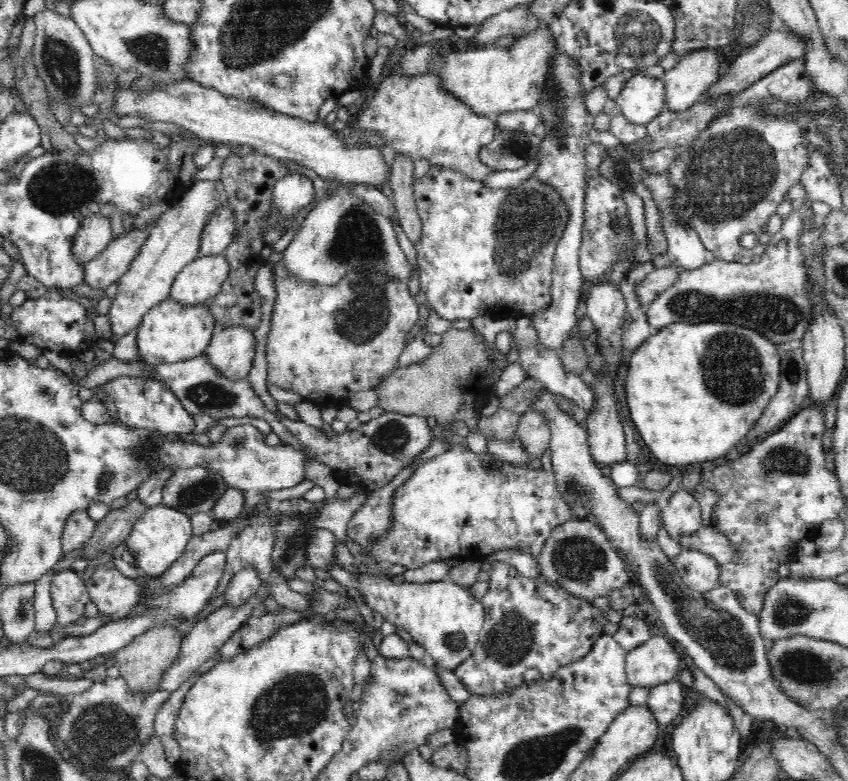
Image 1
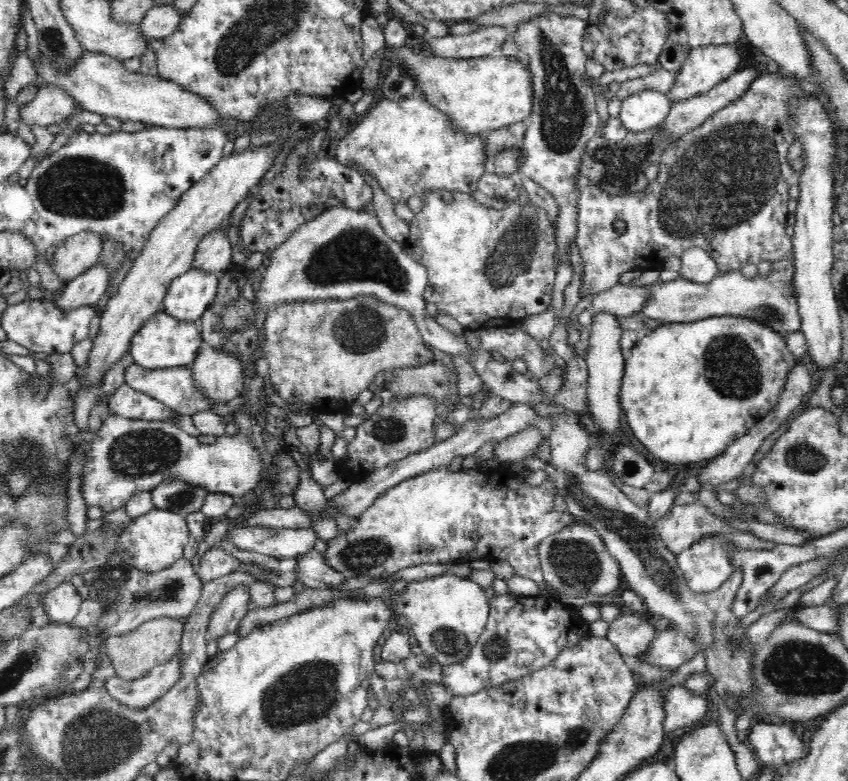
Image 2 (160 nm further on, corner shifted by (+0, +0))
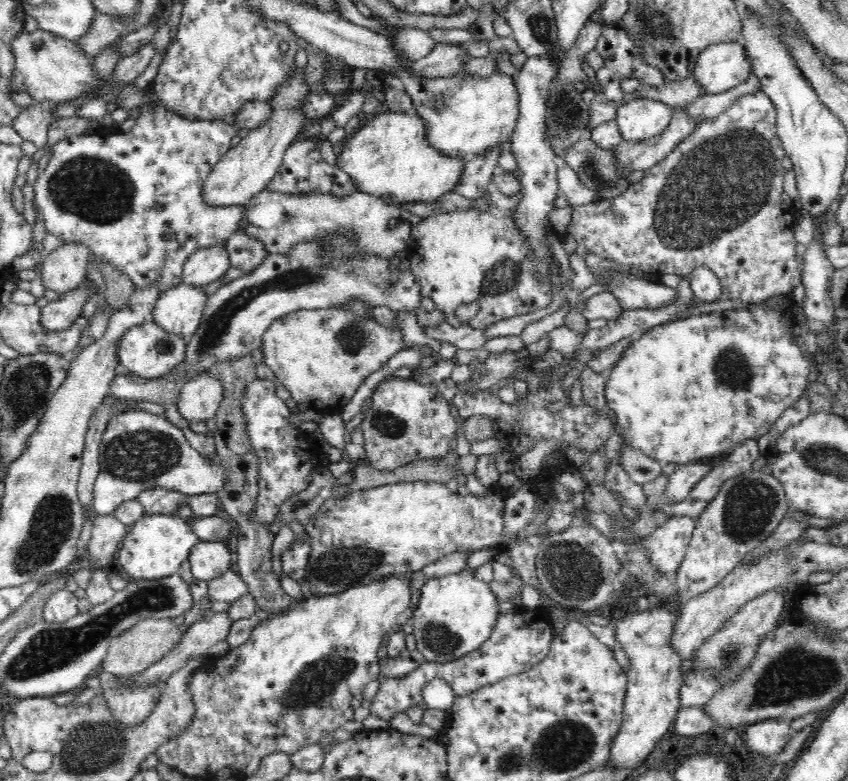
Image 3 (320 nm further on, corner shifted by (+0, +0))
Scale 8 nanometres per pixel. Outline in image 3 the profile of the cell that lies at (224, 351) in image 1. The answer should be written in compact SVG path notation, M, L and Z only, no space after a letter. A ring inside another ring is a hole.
M214 372L202 373L183 387L177 397L177 410L188 424L215 418L222 402L222 383Z

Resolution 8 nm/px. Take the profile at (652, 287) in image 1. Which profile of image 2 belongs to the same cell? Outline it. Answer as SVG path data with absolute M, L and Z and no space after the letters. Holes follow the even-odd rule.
M618 283L604 292L594 294L589 310L593 314L612 313L616 318L642 310L646 287L632 287Z

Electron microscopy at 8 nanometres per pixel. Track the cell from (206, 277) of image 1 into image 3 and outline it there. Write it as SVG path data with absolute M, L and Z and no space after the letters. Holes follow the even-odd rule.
M182 282L158 297L151 321L160 325L166 333L186 339L200 326L206 302L202 289Z

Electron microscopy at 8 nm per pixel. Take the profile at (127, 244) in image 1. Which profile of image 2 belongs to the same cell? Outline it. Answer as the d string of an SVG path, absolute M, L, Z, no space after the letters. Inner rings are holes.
M95 265L65 283L62 293L57 299L51 301L56 308L64 313L80 307L85 307L88 310L94 309L105 302L104 297L110 281L108 271L104 266Z

